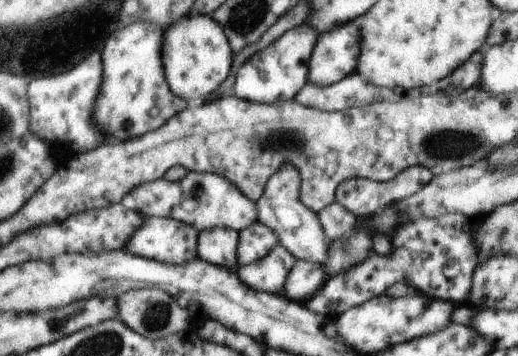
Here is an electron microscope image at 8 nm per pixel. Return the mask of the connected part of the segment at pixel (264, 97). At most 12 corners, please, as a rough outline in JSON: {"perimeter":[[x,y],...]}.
{"perimeter":[[299,24],[236,71],[234,96],[293,100],[307,83],[316,31]]}

